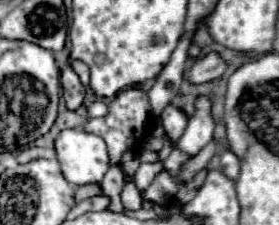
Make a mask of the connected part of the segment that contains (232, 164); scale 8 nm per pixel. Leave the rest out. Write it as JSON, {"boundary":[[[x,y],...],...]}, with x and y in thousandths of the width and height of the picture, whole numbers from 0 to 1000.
{"boundary":[[[806,671],[785,716],[792,716],[792,724],[785,724],[785,760],[792,760],[806,787],[821,787],[828,804],[842,804],[842,796],[857,787],[857,707],[849,707],[828,671]]]}

